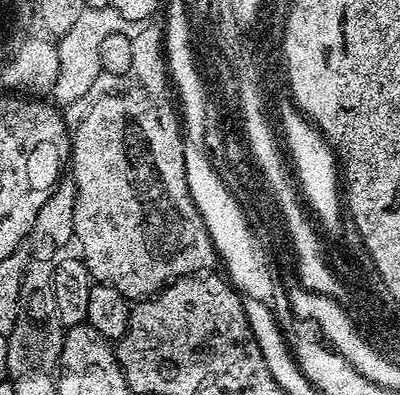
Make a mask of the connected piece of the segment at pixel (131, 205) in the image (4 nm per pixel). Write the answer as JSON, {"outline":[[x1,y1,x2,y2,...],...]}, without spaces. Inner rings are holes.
{"outline":[[116,92,100,95,85,111,80,126,75,126,70,141,70,180,76,187,72,232,93,282,114,287,135,303,153,297,180,277,215,270,218,254,186,183,184,134,177,114,175,117,170,110,155,105,143,97,148,96,143,92]]}

